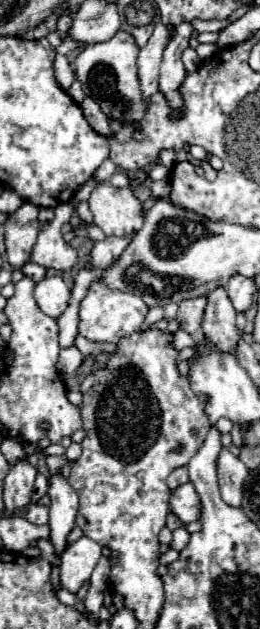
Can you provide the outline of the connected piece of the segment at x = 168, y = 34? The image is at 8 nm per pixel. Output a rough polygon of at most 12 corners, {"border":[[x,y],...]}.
{"border":[[158,23],[140,49],[138,77],[146,99],[158,93],[160,63],[174,25]]}

